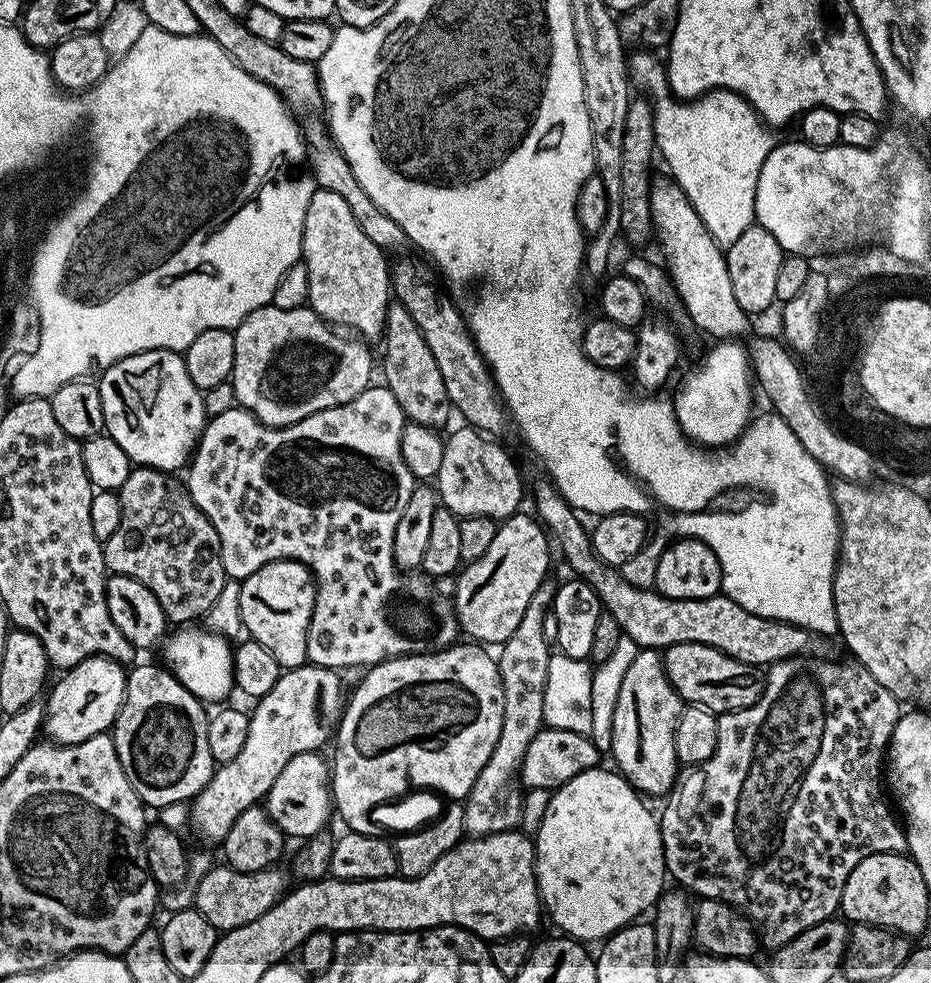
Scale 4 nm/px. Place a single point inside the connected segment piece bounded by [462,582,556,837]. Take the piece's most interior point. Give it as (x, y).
(494, 804)

